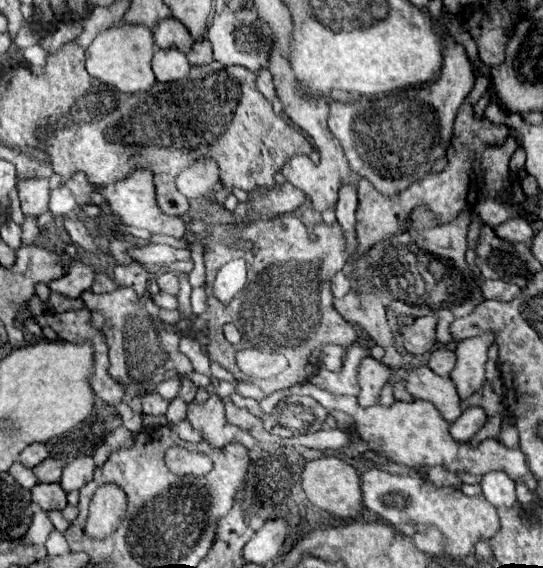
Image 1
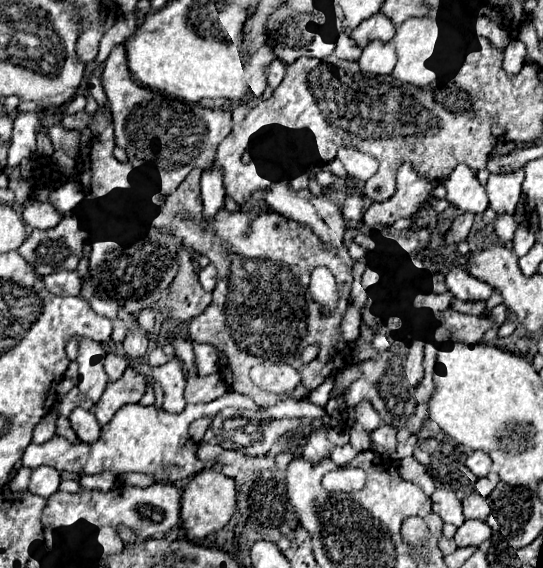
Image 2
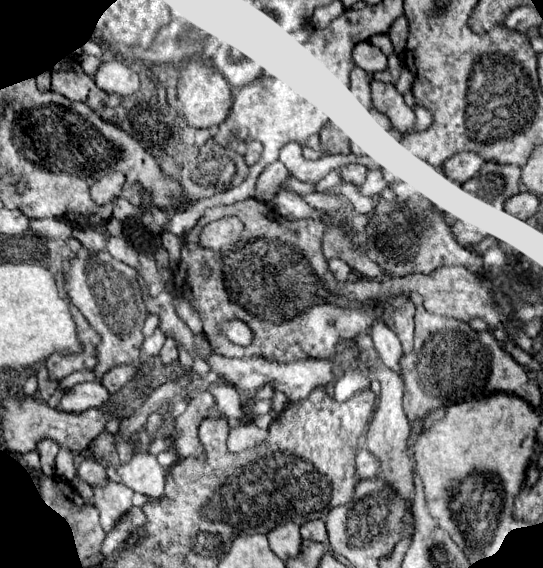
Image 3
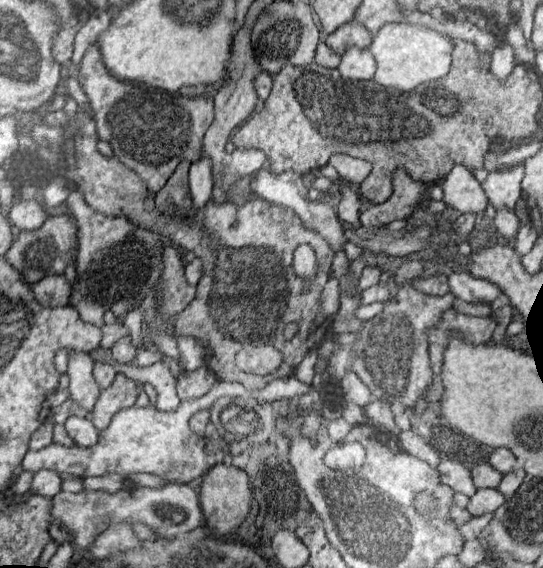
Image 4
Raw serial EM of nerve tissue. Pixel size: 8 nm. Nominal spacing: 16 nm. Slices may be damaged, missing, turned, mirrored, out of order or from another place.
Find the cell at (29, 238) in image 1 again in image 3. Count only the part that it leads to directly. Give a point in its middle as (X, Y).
(93, 473)

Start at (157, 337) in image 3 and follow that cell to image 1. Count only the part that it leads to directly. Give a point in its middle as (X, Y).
(165, 301)

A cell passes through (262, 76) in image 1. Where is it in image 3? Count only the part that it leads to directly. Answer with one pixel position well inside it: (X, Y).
(366, 466)

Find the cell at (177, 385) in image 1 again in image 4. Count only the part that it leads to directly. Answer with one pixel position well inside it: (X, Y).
(354, 388)

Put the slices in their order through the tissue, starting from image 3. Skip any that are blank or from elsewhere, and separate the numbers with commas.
3, 4, 2, 1

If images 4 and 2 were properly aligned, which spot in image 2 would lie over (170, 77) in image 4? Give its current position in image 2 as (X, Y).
(189, 87)

